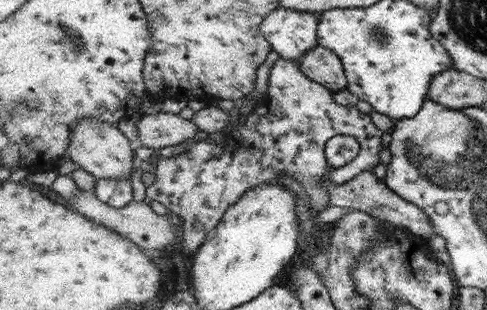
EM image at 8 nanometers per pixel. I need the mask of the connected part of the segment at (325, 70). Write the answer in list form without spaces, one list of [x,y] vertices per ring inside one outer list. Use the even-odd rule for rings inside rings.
[[[317,44],[304,57],[300,57],[297,64],[313,82],[324,84],[332,92],[348,89],[341,57],[334,54],[329,47]]]

